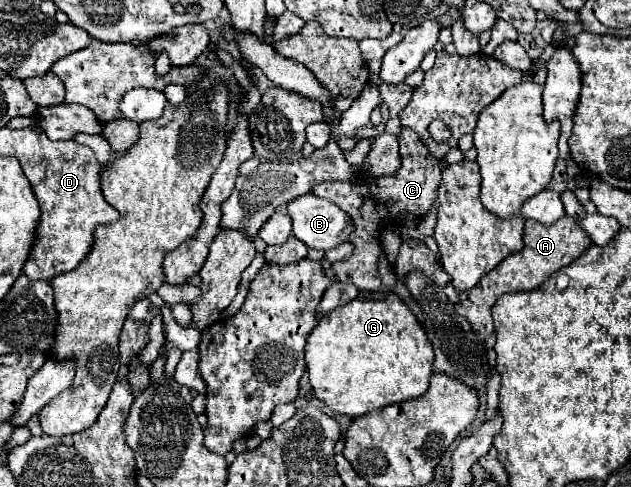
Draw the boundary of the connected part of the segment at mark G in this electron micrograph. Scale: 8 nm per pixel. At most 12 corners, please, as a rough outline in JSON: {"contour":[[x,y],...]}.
{"contour":[[396,293],[326,313],[314,395],[352,419],[424,395],[426,331]]}

